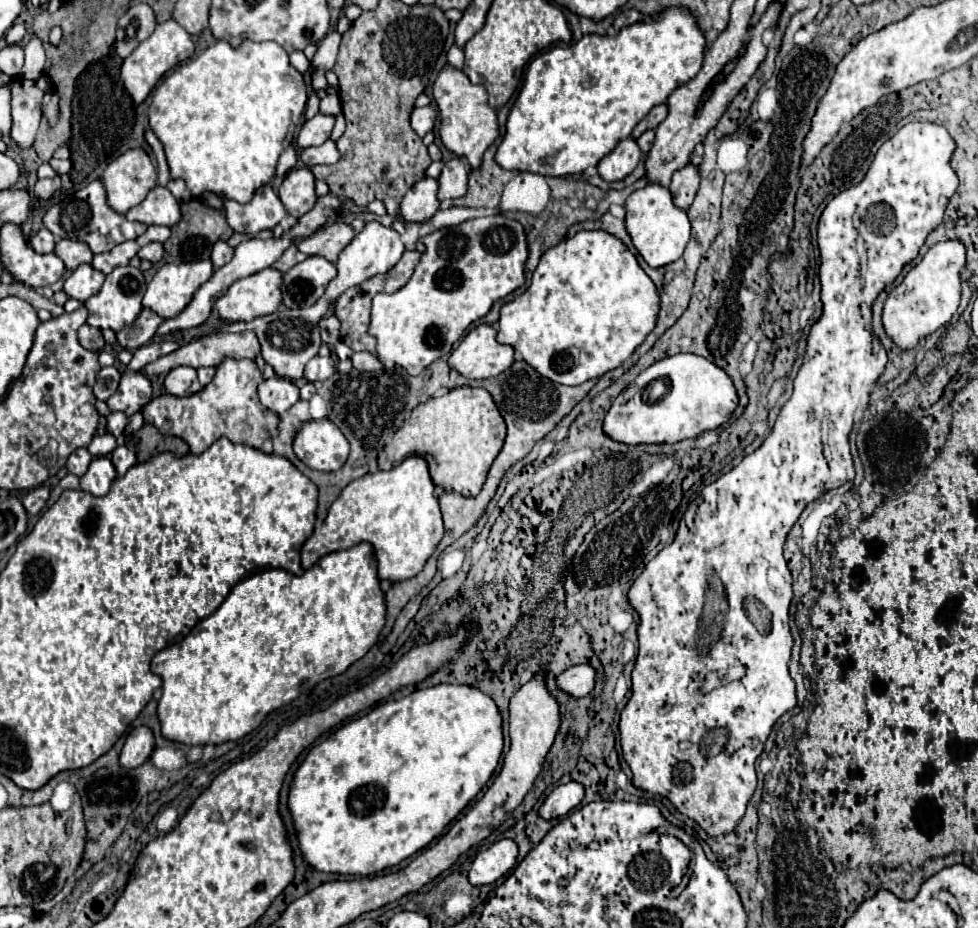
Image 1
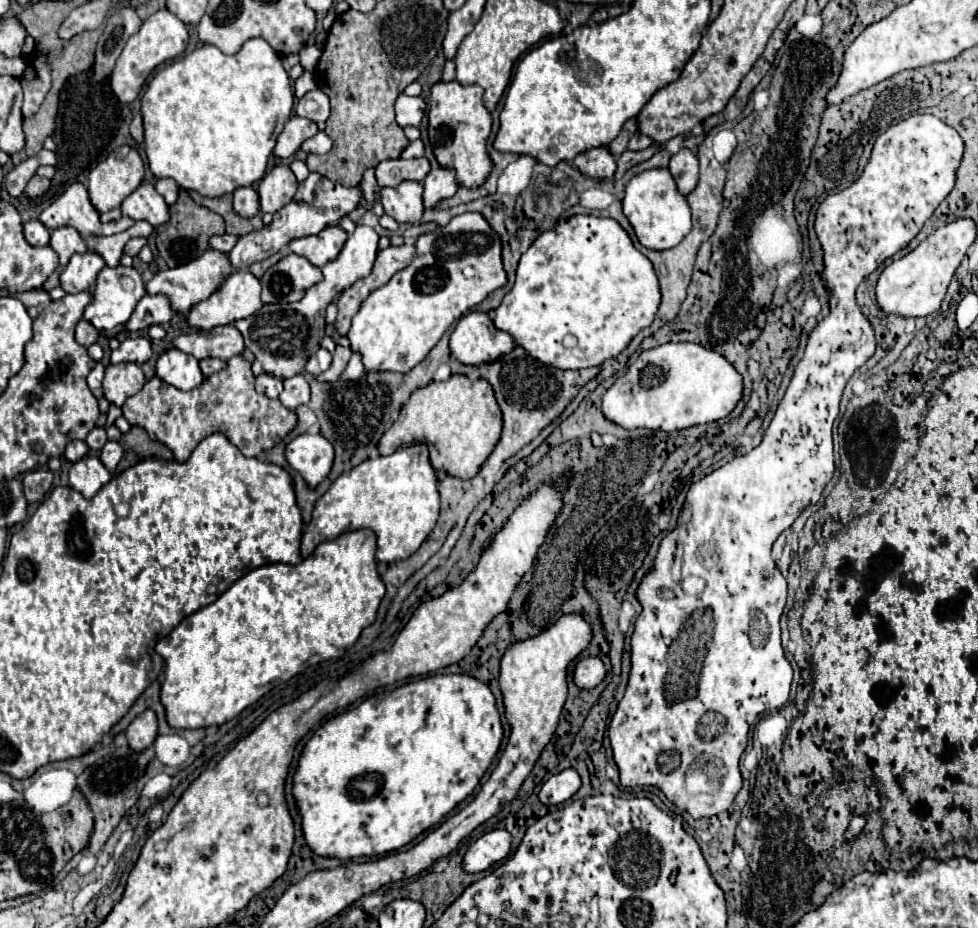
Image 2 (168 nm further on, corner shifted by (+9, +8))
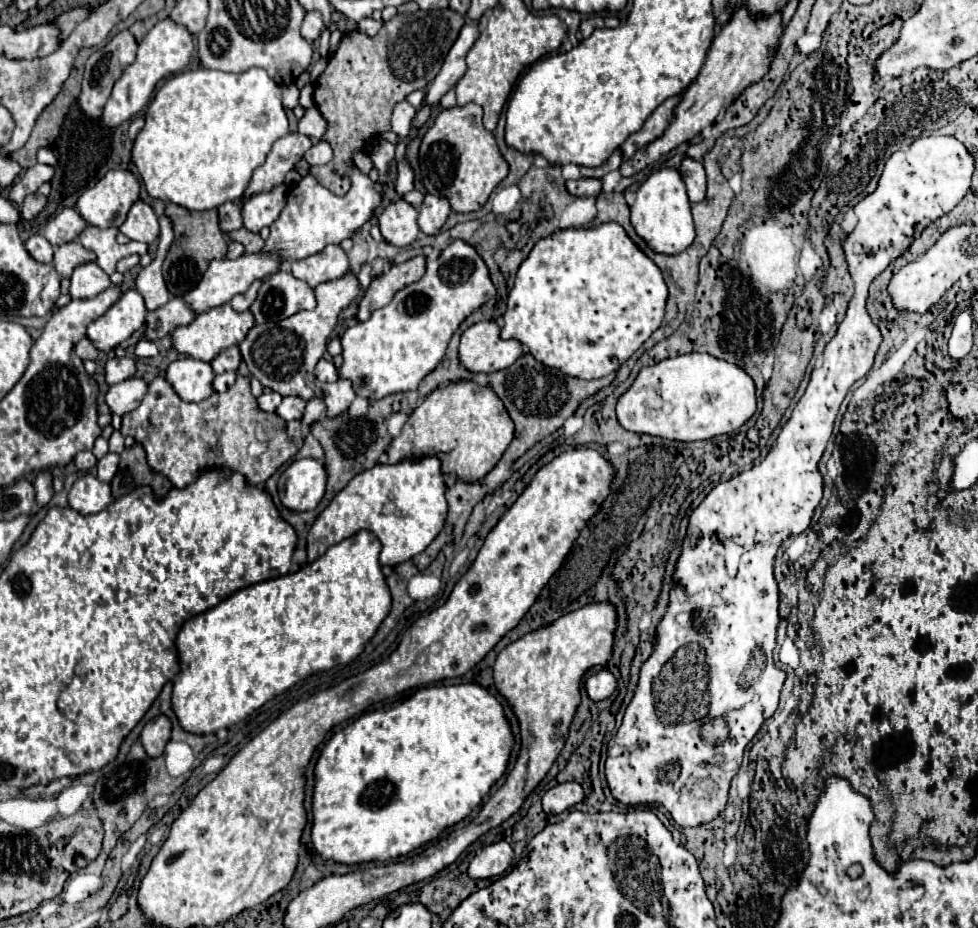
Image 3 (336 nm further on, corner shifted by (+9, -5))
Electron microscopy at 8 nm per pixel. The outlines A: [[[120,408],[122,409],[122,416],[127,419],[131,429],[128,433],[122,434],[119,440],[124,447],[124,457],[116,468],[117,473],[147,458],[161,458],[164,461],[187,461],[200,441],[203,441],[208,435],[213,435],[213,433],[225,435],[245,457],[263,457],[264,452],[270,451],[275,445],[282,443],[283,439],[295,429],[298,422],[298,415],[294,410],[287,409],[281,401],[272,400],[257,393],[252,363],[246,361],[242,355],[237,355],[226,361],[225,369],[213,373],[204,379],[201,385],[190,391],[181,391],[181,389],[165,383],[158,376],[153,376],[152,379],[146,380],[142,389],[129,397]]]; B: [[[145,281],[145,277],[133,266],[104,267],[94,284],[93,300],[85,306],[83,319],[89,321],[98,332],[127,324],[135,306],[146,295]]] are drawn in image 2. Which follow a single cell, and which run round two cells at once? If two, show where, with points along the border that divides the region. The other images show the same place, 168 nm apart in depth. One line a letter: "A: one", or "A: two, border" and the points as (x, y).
A: two, border (131, 426), (140, 426), (152, 440), (164, 444), (172, 452), (174, 459)
B: one

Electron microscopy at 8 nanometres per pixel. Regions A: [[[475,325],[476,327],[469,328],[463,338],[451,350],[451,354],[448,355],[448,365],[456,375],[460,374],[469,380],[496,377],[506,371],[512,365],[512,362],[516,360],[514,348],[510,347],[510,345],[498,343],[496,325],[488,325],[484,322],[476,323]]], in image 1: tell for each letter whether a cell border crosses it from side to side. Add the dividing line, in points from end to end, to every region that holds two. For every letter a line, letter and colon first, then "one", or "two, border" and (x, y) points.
A: one

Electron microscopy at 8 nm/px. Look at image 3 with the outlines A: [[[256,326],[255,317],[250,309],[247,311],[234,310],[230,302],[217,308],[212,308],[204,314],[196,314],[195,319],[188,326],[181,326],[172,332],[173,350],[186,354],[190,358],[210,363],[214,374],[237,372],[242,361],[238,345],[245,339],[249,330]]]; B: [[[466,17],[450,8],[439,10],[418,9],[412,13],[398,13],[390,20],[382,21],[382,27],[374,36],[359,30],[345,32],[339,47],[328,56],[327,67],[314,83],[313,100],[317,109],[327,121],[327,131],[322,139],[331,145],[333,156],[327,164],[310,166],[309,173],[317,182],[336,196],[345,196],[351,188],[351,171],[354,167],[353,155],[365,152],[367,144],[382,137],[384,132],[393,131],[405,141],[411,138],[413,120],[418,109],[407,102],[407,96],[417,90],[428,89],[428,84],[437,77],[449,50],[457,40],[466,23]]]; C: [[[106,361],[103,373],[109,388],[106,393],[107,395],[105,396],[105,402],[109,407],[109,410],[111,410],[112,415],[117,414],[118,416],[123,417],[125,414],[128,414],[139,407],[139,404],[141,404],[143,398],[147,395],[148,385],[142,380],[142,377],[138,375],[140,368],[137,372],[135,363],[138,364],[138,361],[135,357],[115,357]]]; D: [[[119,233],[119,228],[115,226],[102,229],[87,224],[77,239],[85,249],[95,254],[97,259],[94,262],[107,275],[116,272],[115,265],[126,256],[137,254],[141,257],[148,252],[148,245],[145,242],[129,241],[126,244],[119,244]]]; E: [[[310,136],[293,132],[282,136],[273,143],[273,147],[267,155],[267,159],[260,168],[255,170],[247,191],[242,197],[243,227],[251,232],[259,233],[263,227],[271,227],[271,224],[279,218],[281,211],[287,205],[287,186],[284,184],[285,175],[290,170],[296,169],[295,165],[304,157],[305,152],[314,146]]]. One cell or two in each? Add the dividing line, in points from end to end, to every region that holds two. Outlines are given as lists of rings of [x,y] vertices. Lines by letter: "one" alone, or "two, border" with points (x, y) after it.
A: two, border (237, 345), (225, 347), (210, 362)
B: two, border (406, 99), (399, 101), (392, 109), (389, 121), (392, 130)
C: two, border (138, 375), (123, 379), (109, 386)
D: one
E: two, border (283, 183), (279, 183), (270, 189), (253, 193), (242, 201)

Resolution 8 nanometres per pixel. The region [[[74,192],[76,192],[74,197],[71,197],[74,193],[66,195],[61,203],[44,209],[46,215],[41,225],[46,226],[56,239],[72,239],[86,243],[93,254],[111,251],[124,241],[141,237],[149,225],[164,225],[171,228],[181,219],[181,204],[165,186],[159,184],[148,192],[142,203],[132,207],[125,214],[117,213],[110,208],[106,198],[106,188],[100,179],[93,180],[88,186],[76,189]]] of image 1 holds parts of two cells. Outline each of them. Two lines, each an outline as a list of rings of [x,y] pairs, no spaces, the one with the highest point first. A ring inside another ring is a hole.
[[[93,180],[88,186],[76,189],[74,193],[66,195],[61,203],[54,204],[44,209],[44,221],[41,225],[55,235],[56,239],[72,239],[82,241],[90,247],[93,254],[111,251],[116,245],[141,237],[146,233],[148,226],[144,223],[132,222],[126,219],[125,214],[120,214],[110,208],[106,198],[106,188],[102,180]]]
[[[157,184],[148,192],[146,199],[125,213],[132,222],[172,227],[181,219],[181,204],[165,186]]]

